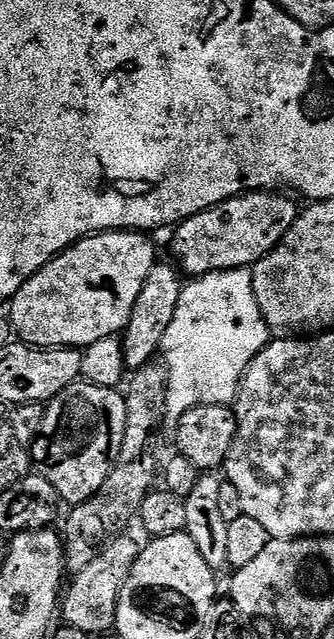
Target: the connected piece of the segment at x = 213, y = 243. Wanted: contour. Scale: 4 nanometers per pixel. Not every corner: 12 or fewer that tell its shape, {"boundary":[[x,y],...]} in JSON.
{"boundary":[[247,190],[176,228],[181,271],[253,269],[300,215]]}

